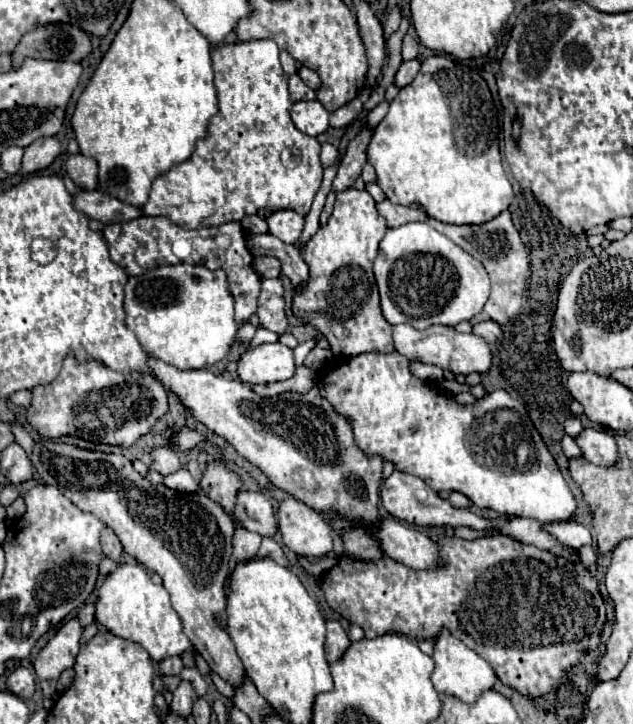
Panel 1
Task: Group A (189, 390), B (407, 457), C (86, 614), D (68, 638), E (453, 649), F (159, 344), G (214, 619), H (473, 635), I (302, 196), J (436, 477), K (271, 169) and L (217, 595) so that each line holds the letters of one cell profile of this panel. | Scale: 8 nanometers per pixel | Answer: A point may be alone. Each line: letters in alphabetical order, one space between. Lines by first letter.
A
B J
C
D
E
F
G L
H
I K

